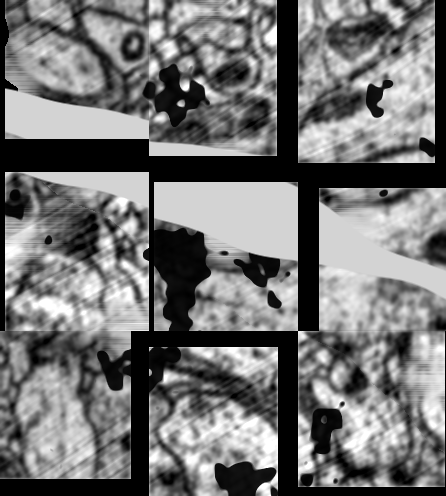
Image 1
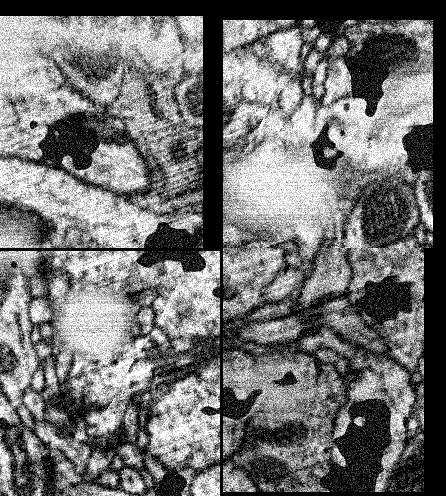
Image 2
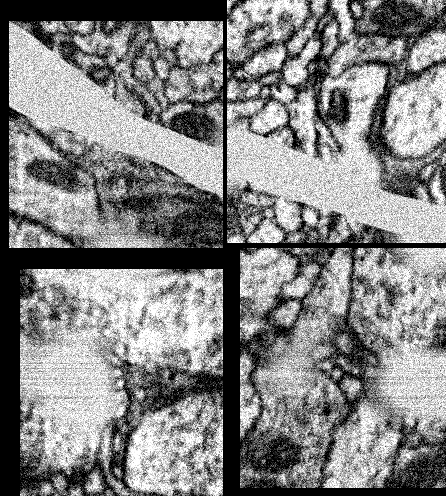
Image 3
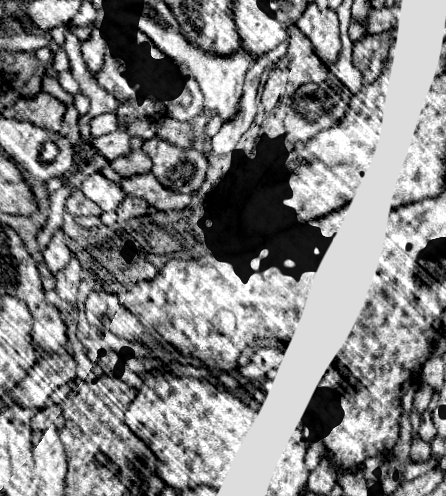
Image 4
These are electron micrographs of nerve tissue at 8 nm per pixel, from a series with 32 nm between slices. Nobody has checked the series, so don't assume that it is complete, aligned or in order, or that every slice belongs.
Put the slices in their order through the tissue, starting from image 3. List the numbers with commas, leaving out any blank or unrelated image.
3, 2, 1, 4

